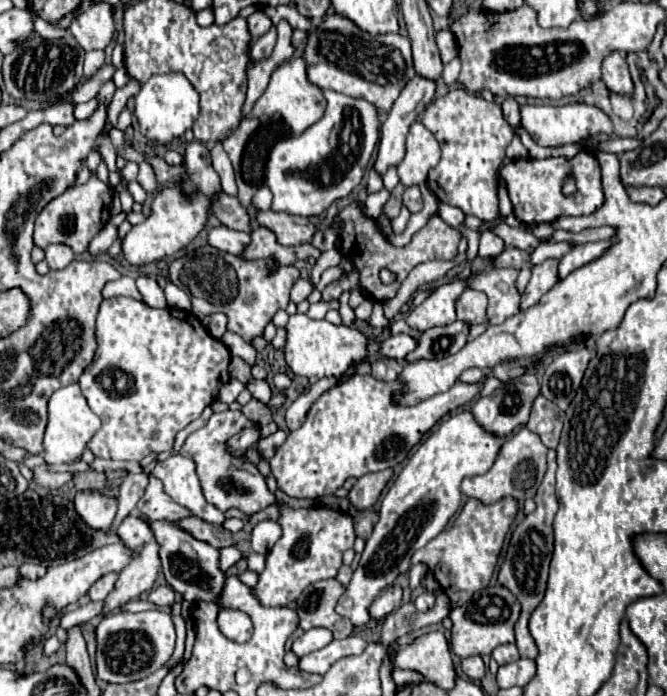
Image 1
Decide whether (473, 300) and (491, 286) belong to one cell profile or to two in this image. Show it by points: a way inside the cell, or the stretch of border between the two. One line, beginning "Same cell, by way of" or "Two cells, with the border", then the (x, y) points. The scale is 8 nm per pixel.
Two cells, with the border (466, 289), (479, 290), (480, 292), (486, 294), (488, 299), (488, 324)

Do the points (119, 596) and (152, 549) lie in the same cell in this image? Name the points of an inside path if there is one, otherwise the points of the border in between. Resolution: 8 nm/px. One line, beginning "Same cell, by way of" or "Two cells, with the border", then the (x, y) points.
Same cell, by way of (138, 574)

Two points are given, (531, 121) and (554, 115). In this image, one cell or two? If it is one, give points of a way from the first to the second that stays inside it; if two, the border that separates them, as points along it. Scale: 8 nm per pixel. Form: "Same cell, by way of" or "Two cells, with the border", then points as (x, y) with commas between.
Same cell, by way of (538, 113)

